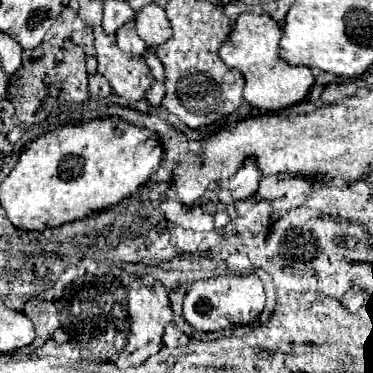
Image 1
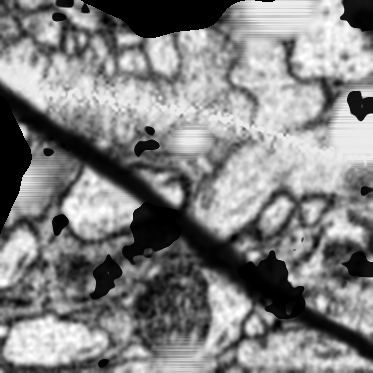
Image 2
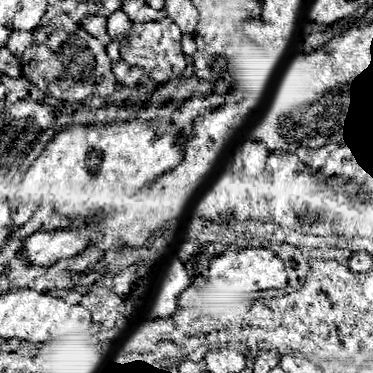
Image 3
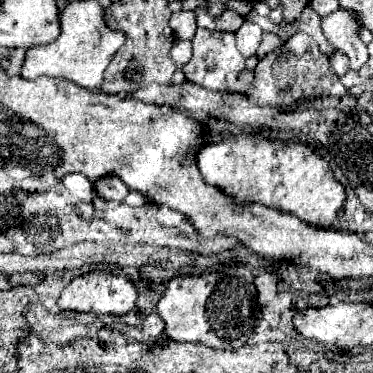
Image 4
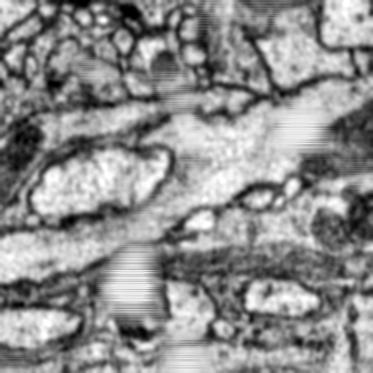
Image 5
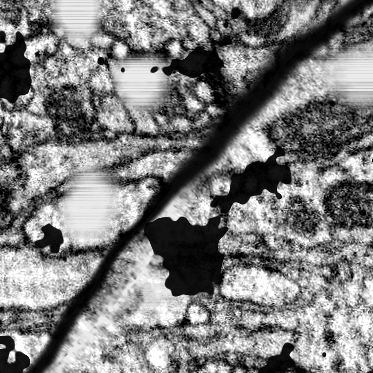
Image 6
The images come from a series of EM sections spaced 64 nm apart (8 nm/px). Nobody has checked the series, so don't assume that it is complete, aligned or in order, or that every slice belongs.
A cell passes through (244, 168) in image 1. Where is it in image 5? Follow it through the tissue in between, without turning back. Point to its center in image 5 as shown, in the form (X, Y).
(261, 199)

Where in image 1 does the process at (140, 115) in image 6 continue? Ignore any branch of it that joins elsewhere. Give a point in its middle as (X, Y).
(97, 86)

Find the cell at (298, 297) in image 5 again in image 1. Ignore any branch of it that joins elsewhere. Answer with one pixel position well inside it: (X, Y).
(212, 306)

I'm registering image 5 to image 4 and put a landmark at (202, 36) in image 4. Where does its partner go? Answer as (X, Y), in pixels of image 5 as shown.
(170, 36)

